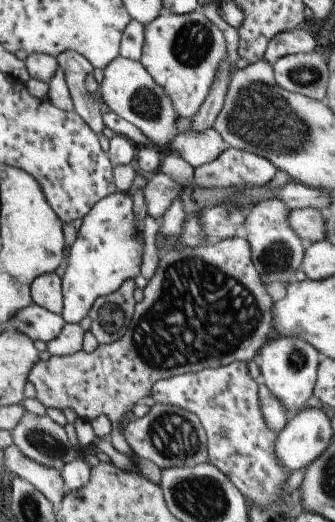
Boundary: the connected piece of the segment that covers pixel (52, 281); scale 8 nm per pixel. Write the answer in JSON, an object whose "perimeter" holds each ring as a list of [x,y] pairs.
{"perimeter":[[[55,272],[39,276],[31,286],[31,294],[37,305],[43,306],[53,313],[63,313],[63,282]]]}

